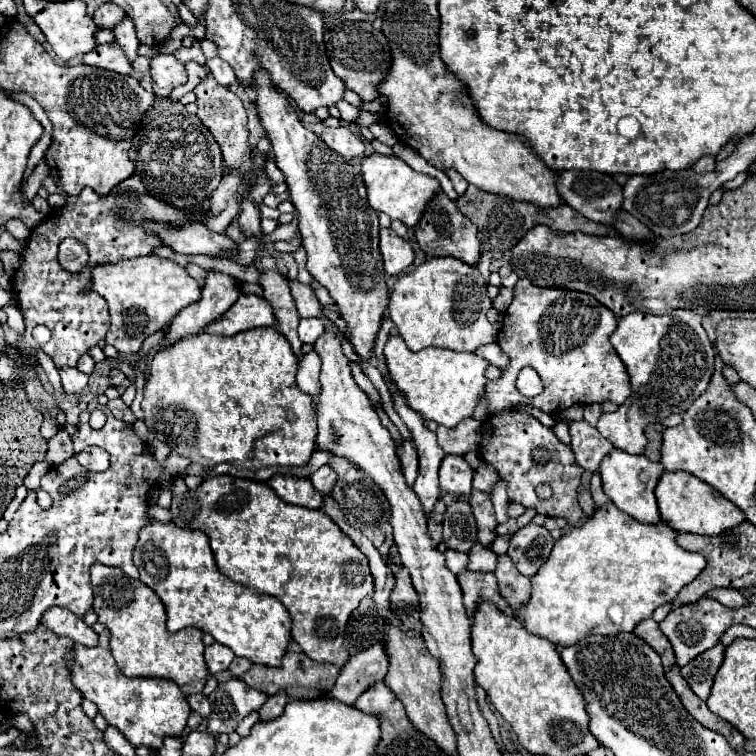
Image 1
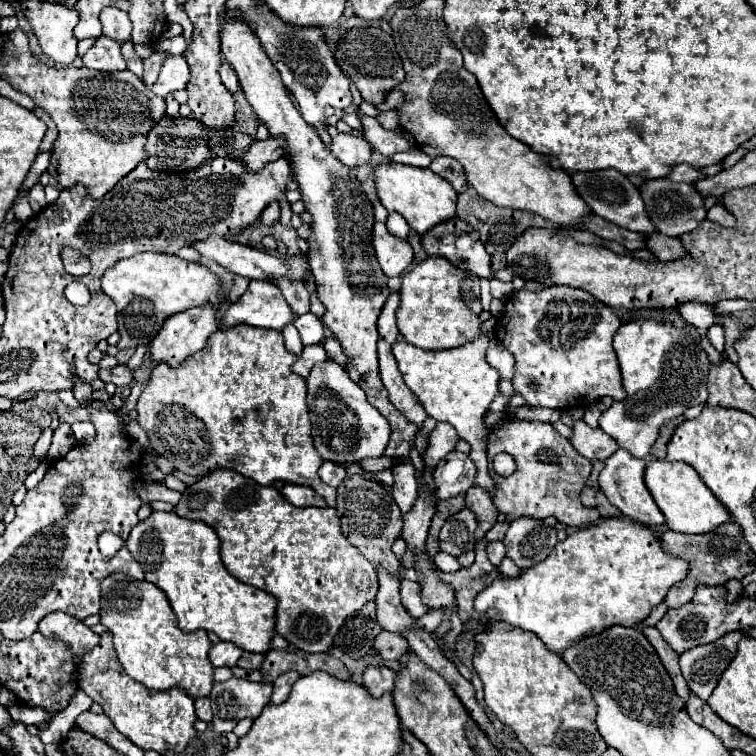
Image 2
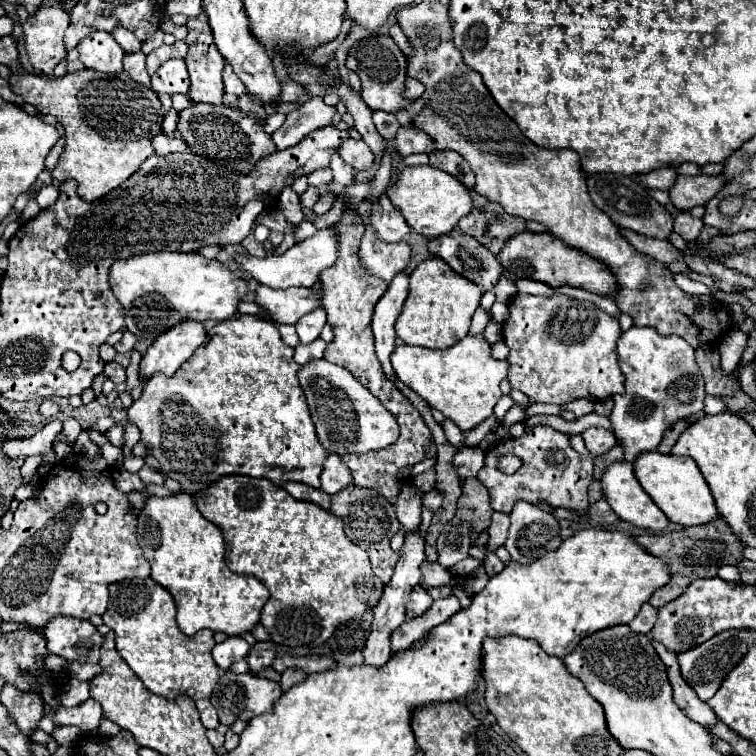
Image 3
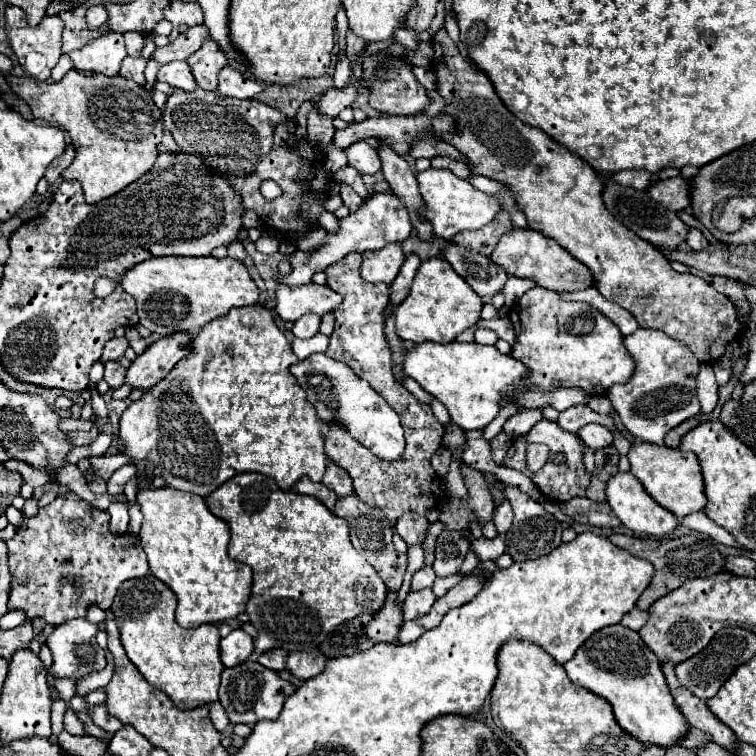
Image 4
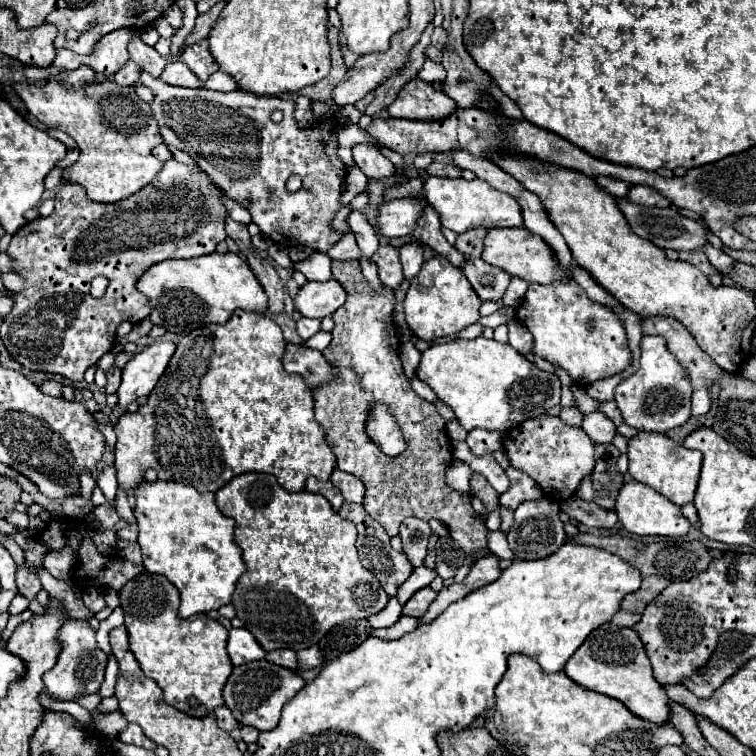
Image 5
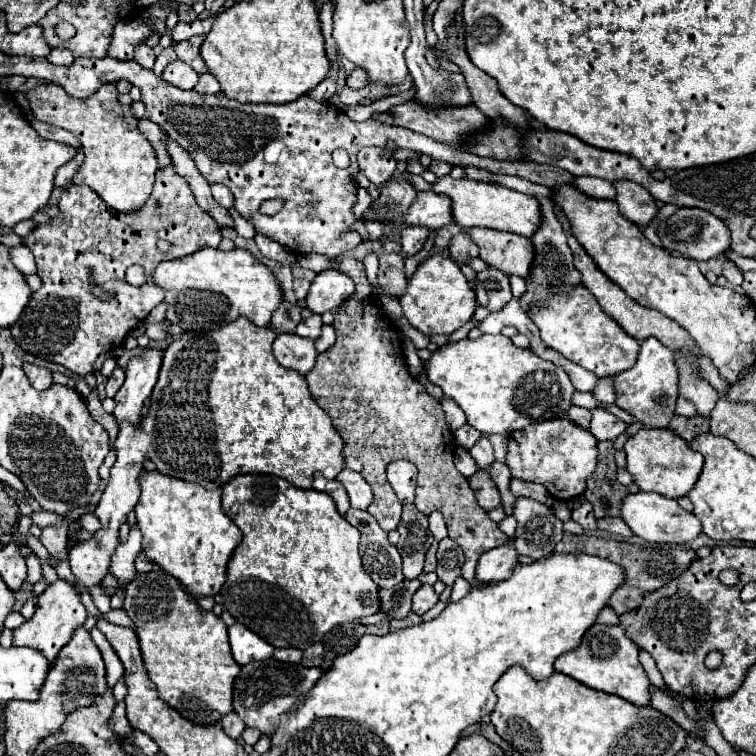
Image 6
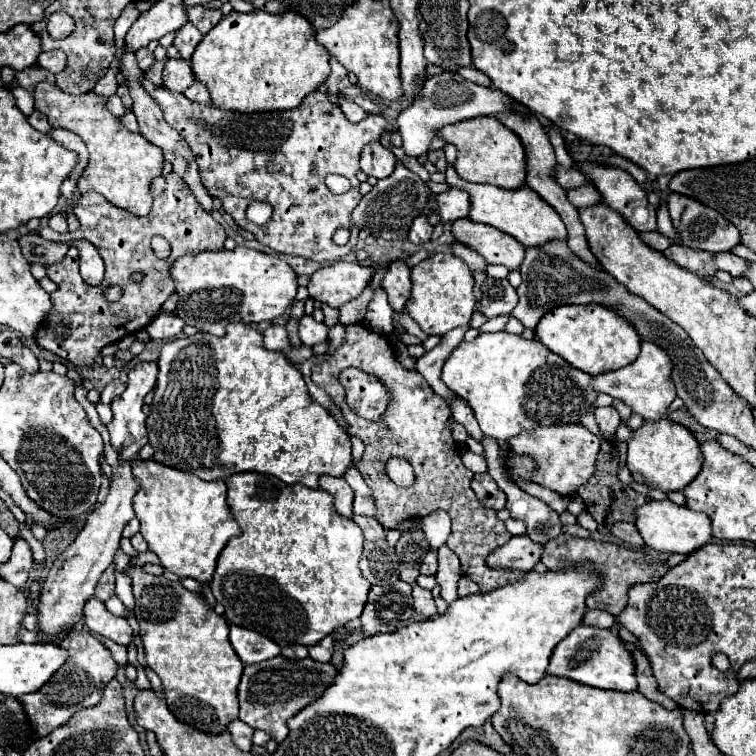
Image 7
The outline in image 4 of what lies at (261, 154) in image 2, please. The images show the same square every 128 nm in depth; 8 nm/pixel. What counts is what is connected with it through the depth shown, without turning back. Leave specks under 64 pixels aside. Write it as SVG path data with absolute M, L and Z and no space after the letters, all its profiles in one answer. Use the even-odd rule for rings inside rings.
M350 84L348 88L344 90L336 90L336 88L330 88L326 90L320 100L316 102L316 110L320 116L328 116L328 118L336 118L344 108L352 106L352 102L356 100L356 90L354 86Z

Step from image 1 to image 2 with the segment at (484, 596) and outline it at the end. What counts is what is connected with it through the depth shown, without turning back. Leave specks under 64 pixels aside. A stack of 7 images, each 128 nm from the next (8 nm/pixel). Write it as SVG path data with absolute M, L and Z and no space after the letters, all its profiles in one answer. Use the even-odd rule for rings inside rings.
M478 540L482 542L482 546L478 544L478 558L476 562L466 570L458 570L452 574L444 574L442 570L438 570L438 578L452 584L458 592L458 616L460 620L468 620L468 616L472 616L472 608L474 608L474 598L478 592L482 592L484 588L488 588L488 584L492 584L492 580L498 580L500 572L496 566L492 566L486 558L486 546L488 540Z

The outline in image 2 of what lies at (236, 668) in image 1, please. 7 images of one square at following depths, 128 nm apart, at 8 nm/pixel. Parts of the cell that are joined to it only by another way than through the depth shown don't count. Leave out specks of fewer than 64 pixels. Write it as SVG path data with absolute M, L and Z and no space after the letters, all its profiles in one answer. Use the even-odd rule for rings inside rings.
M242 654L238 660L238 666L244 670L258 670L260 664L264 662L264 654Z

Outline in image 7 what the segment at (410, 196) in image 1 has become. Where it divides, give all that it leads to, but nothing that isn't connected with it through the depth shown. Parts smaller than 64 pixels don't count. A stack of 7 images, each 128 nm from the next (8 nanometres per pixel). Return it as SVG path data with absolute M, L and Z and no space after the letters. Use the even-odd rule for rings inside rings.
M448 166L445 175L446 184L450 188L460 188L460 190L468 192L468 196L470 196L468 218L472 222L494 226L500 232L514 236L526 248L540 246L550 240L566 240L564 222L560 220L560 216L556 214L556 210L552 206L548 206L544 200L540 200L540 196L536 196L536 192L532 192L532 188L524 186L524 188L518 188L516 192L504 192L502 188L496 188L490 184L470 184L466 180L460 180L460 176L456 174L456 170L452 166Z

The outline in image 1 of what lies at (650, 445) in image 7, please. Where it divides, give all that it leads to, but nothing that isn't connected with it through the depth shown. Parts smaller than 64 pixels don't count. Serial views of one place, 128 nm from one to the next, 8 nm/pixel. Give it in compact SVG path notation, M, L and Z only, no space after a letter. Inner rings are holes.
M664 472L656 486L656 498L660 502L662 522L676 528L676 532L718 536L724 530L732 530L746 522L746 516L740 512L740 508L736 508L736 504L690 472Z

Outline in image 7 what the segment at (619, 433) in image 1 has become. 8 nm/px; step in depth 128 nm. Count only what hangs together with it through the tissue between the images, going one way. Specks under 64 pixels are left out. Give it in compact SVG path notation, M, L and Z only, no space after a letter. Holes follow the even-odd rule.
M648 340L642 342L642 352L636 358L636 362L620 370L592 376L592 388L596 388L596 392L604 392L604 394L610 394L612 398L622 400L626 406L632 408L632 412L640 414L644 420L654 420L654 422L664 418L668 406L676 398L676 390L672 382L672 362L660 346Z

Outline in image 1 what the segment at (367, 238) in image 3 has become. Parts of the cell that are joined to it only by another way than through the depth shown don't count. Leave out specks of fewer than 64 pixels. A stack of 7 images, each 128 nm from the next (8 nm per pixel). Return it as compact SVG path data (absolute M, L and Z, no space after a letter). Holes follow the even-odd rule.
M380 228L380 252L384 256L384 270L390 276L402 274L414 262L410 242L400 238L392 228Z

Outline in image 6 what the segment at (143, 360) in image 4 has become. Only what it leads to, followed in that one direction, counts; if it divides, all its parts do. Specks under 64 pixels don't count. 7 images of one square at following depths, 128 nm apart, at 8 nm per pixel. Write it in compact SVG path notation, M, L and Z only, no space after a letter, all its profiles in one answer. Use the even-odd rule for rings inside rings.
M146 348L142 354L134 356L128 362L126 380L124 380L122 388L118 390L118 394L114 396L116 422L122 422L122 420L128 420L132 424L140 422L142 404L150 396L150 392L158 380L162 358L164 358L164 350Z

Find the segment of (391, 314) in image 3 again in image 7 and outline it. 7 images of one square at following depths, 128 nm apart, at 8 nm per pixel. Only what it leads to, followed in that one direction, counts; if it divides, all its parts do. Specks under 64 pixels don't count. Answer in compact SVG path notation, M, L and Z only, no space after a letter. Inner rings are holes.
M418 216L418 218L414 220L414 224L410 226L408 240L410 240L412 244L424 244L424 242L428 242L428 240L430 240L432 230L434 230L434 228L430 226L428 218L426 218L426 216Z

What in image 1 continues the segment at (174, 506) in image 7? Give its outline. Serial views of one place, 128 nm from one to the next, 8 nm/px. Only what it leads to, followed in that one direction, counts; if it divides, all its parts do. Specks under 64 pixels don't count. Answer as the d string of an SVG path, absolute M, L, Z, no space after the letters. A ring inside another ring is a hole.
M154 520L140 532L140 540L134 548L134 564L140 572L140 580L162 600L168 614L168 632L194 626L210 634L216 642L228 646L236 656L252 660L252 664L276 668L282 664L292 642L292 620L288 610L278 598L226 578L216 568L204 532L184 530L172 522L162 524Z

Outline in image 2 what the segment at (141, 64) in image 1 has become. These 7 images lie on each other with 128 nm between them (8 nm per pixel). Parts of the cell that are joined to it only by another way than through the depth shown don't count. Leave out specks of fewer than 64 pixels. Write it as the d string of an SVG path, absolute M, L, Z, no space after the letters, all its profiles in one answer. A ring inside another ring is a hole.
M154 52L152 56L144 58L144 76L142 76L144 84L152 86L156 82L156 76L160 72L160 66L162 66L164 58L166 58L166 52Z

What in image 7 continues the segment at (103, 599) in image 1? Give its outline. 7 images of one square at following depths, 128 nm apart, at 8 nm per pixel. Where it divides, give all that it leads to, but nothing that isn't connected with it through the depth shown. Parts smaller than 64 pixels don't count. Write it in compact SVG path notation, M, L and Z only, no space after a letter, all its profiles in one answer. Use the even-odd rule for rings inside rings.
M132 568L130 578L132 578L134 600L136 600L134 614L140 624L146 662L162 680L164 698L170 712L184 724L190 724L208 734L220 734L222 730L228 728L232 720L238 718L236 688L244 668L244 664L240 662L240 658L236 656L228 640L228 622L220 614L216 614L200 594L186 590L180 582L172 582L164 576L146 574L142 568Z

